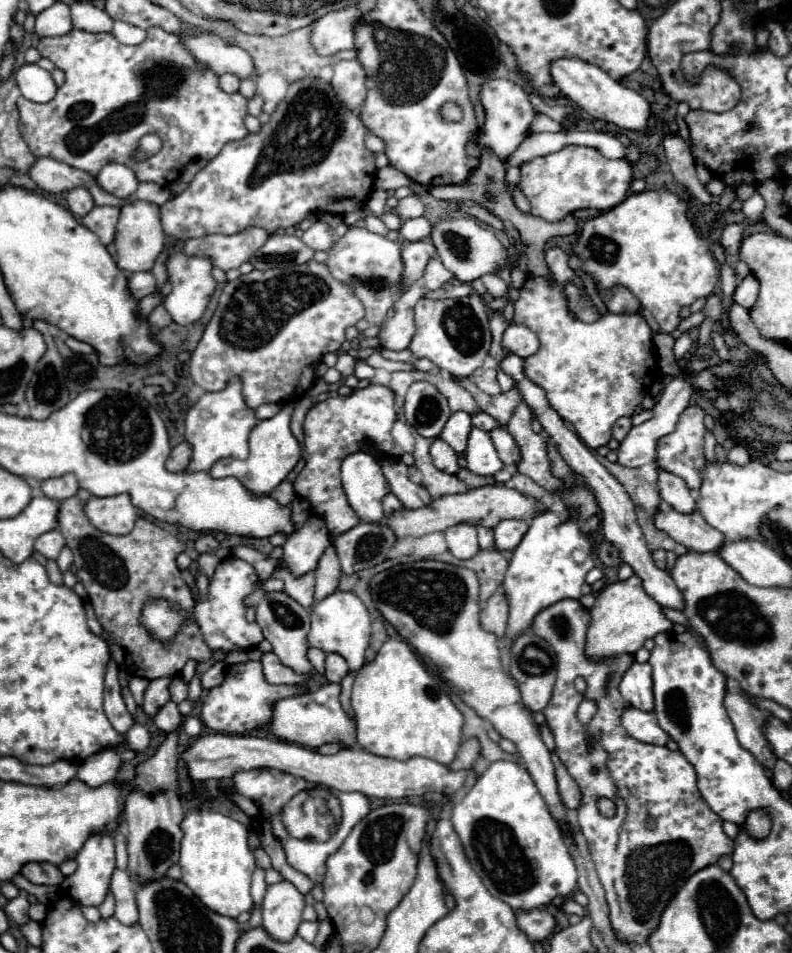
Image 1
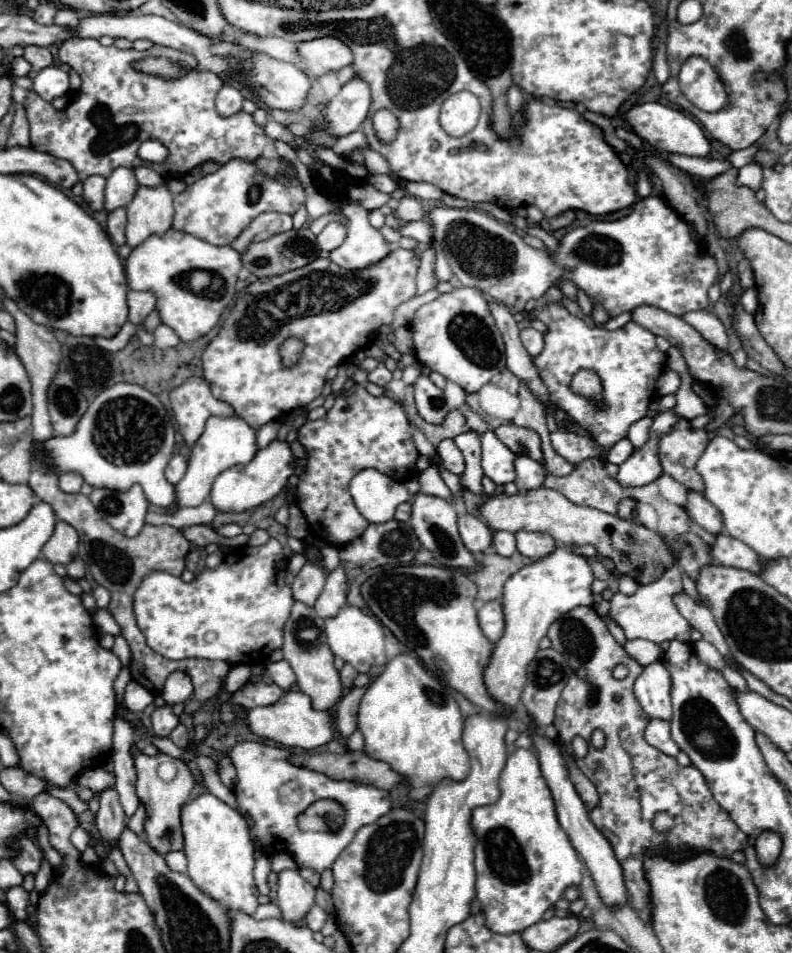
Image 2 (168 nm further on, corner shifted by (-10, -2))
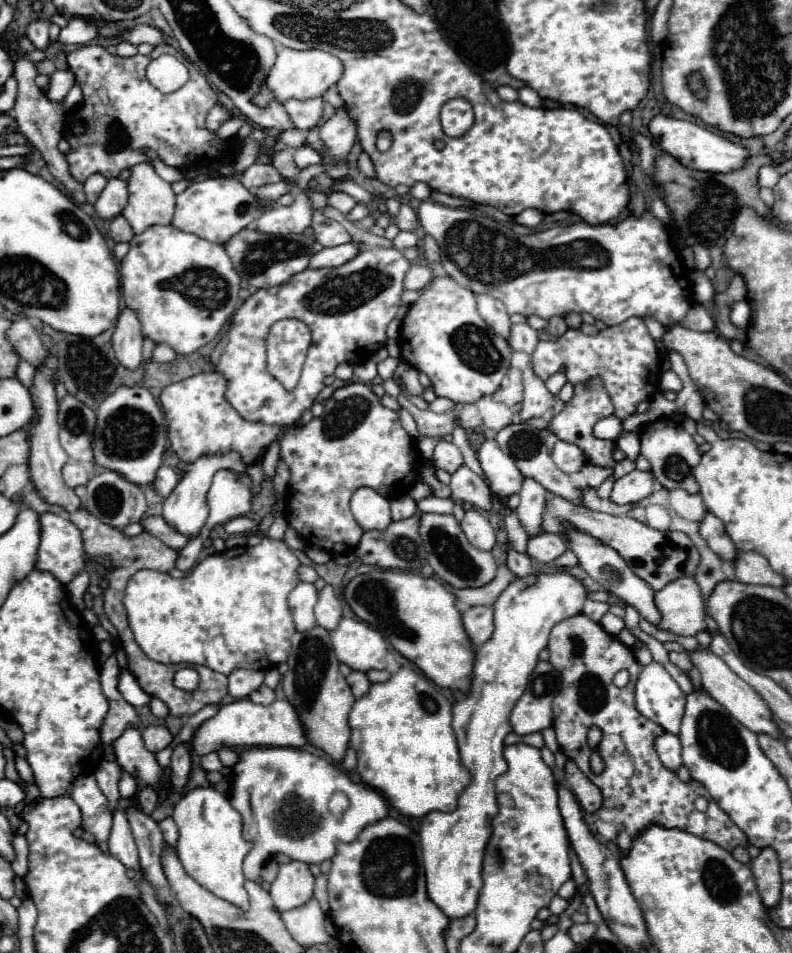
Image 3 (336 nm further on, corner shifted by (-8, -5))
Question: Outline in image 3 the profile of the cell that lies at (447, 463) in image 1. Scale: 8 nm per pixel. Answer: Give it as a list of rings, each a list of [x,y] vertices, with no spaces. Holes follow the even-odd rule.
[[[439,440],[437,446],[435,446],[435,452],[433,452],[433,464],[437,468],[453,474],[453,472],[457,472],[457,468],[463,466],[463,456],[453,442]]]

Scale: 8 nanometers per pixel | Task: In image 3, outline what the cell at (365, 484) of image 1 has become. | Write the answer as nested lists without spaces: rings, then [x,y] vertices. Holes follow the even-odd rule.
[[[367,486],[353,492],[351,512],[363,530],[385,530],[391,524],[389,500]]]

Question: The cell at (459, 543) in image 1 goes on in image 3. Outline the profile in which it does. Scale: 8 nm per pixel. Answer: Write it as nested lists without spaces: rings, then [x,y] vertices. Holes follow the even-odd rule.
[[[467,510],[461,520],[461,530],[465,532],[471,546],[479,550],[491,550],[495,546],[495,530],[477,510]]]

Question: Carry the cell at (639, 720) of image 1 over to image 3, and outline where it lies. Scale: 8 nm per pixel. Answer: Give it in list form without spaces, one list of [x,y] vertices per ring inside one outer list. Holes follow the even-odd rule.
[[[663,732],[661,736],[655,738],[655,750],[661,758],[661,762],[669,768],[669,770],[677,770],[683,762],[681,762],[681,742],[675,734]]]

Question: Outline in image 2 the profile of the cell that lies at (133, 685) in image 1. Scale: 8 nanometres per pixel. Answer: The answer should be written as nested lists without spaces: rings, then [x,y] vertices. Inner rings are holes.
[[[173,671],[167,677],[165,689],[163,689],[163,699],[169,705],[183,703],[191,695],[191,677],[185,671]]]

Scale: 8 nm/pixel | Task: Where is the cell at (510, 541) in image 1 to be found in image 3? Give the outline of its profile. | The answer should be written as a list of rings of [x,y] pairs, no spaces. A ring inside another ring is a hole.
[[[537,534],[527,542],[527,556],[537,562],[553,562],[567,550],[567,544],[557,534]]]

